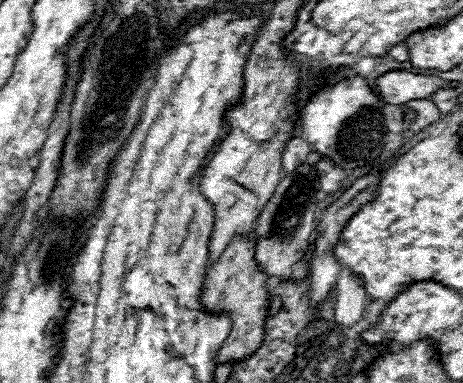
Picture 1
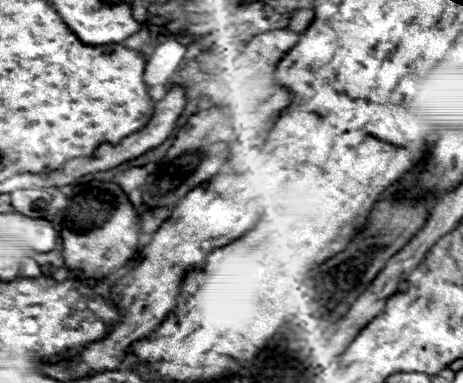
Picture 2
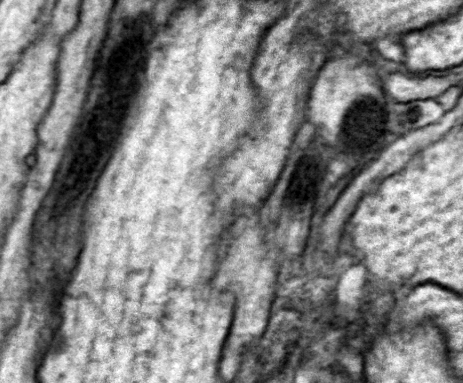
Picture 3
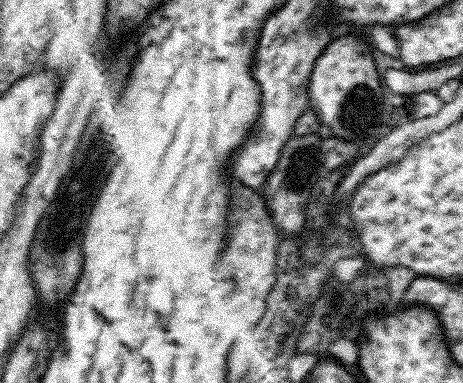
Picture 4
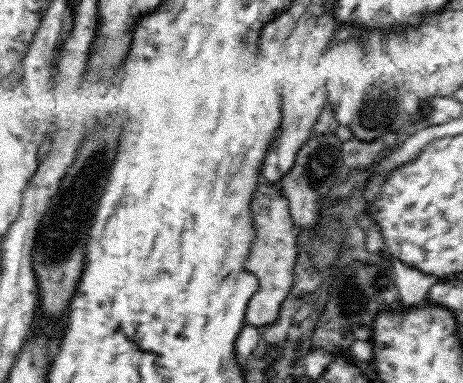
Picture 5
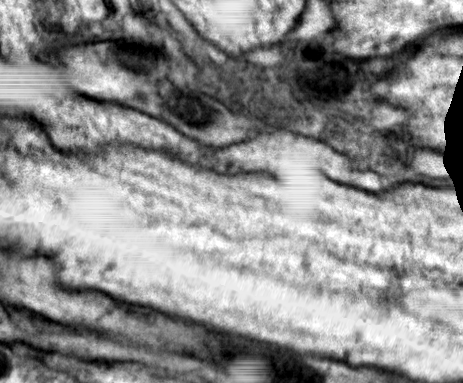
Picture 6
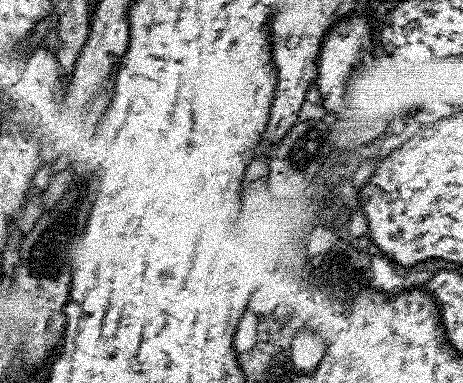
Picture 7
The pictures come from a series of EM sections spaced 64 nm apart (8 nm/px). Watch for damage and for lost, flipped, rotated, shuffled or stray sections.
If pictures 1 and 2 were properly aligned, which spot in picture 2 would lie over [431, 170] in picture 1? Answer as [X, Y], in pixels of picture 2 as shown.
[42, 145]

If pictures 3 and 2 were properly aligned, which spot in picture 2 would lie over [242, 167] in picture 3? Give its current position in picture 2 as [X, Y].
[216, 219]

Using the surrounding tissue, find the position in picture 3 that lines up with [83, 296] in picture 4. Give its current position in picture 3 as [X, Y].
[79, 288]

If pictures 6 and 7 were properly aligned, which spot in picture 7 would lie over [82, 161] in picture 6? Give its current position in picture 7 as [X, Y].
[255, 44]

